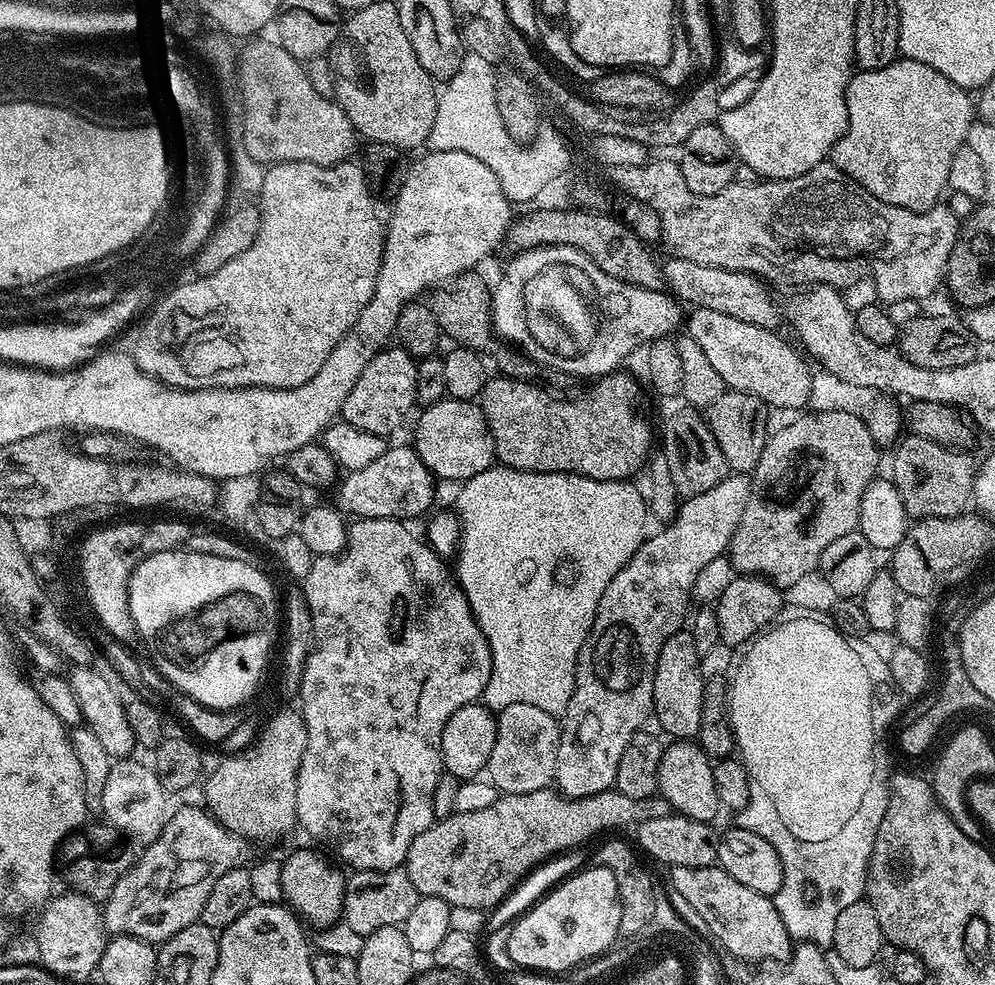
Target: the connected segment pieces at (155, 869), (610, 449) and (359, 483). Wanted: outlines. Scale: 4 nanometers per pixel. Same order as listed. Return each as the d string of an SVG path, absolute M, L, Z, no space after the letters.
M203 807L200 808L180 808L177 812L175 809L165 820L160 837L147 845L145 852L148 853L141 860L137 859L121 875L114 886L112 897L102 908L107 931L112 936L137 936L153 946L163 944L165 940L178 934L178 930L199 921L202 906L206 906L206 898L210 898L210 890L214 890L214 882L218 882L218 878L222 878L226 870L243 868L253 859L253 845L245 836L229 832L220 825L219 820L209 815Z
M617 370L601 376L589 392L573 400L559 400L536 382L512 380L503 374L485 380L478 403L494 438L496 460L503 467L523 472L575 472L595 480L628 480L645 467L652 448L652 428L640 409L640 388L632 376Z
M390 446L370 466L354 470L339 481L341 513L352 518L390 518L391 520L411 521L411 516L420 516L432 504L436 496L437 481L431 470L418 458L415 447L396 448Z

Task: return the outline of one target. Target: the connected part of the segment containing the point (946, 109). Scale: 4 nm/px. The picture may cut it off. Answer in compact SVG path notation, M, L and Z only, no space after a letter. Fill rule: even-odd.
M897 58L890 66L878 70L857 71L846 90L848 125L840 141L832 147L831 163L842 170L842 174L858 182L858 186L870 190L874 198L890 206L911 212L935 208L938 201L930 190L930 172L950 174L952 158L961 148L960 139L966 135L964 124L968 124L969 117L964 118L964 106L970 101L965 89L922 62Z

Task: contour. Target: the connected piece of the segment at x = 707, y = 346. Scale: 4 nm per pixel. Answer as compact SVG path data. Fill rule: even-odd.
M695 308L690 314L684 324L685 333L693 337L705 352L727 389L754 394L774 410L803 409L807 405L813 371L794 344L792 346L773 329L754 326L728 314L718 314L705 308Z

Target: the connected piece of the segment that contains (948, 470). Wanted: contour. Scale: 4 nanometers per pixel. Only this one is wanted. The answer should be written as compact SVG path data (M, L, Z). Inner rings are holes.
M911 434L905 435L894 451L890 479L898 494L902 494L902 502L913 521L950 518L967 509L964 507L970 504L972 485L976 483L974 464L972 468L971 458L964 453L967 451Z

